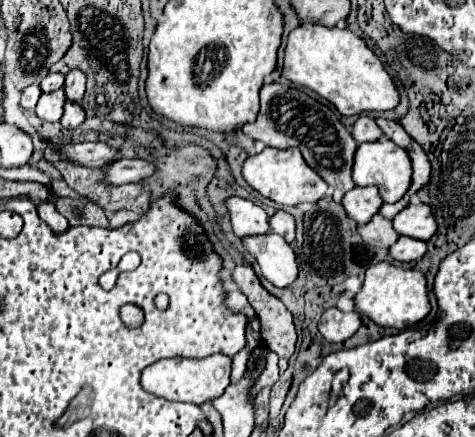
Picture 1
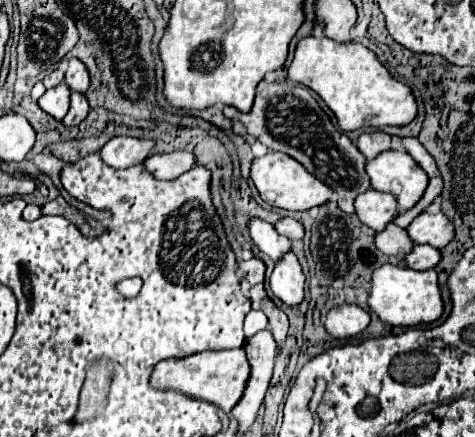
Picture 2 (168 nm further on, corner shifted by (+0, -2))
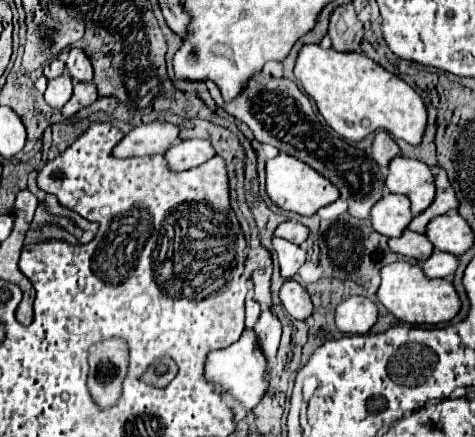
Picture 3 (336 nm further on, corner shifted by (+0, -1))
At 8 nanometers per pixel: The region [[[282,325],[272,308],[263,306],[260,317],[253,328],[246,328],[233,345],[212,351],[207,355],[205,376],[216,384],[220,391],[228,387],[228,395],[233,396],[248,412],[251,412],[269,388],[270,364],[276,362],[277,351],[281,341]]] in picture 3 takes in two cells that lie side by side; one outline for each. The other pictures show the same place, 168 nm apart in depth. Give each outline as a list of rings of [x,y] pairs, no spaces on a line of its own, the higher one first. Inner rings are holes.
[[[268,306],[261,308],[260,317],[258,317],[253,331],[256,332],[257,340],[260,342],[267,362],[270,364],[275,363],[281,341],[282,325],[272,308],[268,308]]]
[[[246,328],[233,345],[212,351],[207,355],[205,376],[222,392],[225,391],[224,387],[228,387],[226,393],[233,396],[248,412],[251,412],[268,391],[270,367],[257,340],[256,332],[253,328]]]

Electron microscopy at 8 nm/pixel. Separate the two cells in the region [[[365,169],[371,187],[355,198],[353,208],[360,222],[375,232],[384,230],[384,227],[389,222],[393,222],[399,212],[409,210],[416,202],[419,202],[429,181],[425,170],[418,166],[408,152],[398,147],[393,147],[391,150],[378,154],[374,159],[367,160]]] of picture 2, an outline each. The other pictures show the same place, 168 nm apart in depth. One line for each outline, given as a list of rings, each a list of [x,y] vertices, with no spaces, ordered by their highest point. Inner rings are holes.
[[[398,147],[367,160],[365,169],[372,189],[392,194],[399,212],[411,209],[420,201],[429,181],[425,170]]]
[[[368,187],[368,190],[355,198],[353,208],[360,222],[375,232],[384,230],[399,213],[399,207],[392,194],[373,190],[372,187]]]

